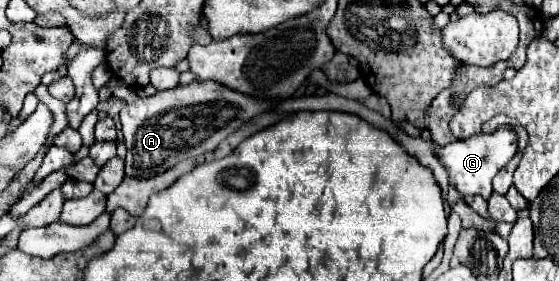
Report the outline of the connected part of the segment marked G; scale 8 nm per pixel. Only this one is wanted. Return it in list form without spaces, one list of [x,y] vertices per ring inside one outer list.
[[[499,126],[491,134],[481,132],[467,140],[457,140],[453,144],[447,144],[447,146],[439,148],[437,154],[447,164],[449,174],[455,178],[455,186],[461,192],[461,196],[479,194],[487,200],[493,192],[493,188],[491,188],[493,176],[517,154],[517,142],[519,142],[519,136],[513,130],[513,126]]]

